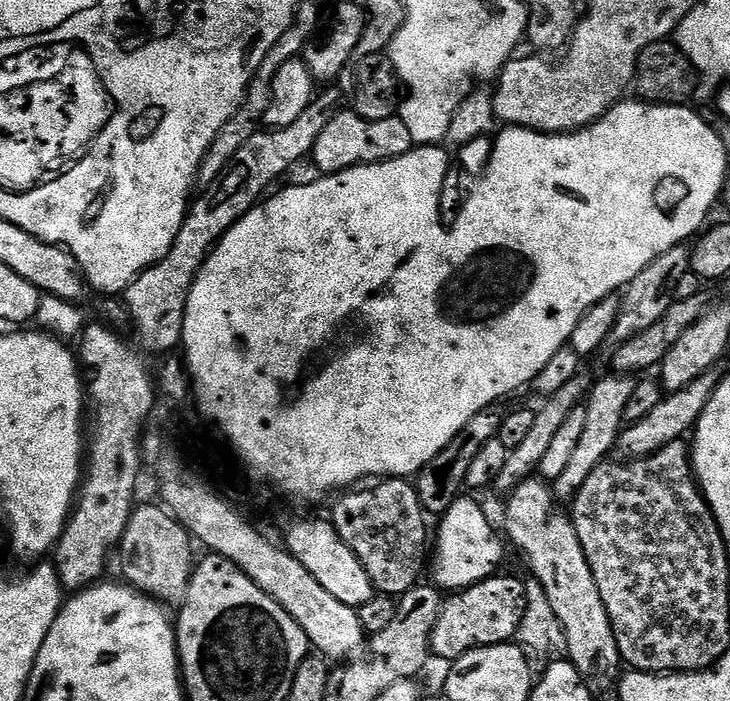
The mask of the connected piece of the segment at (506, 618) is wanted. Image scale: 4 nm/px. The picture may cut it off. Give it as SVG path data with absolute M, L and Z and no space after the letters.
M502 575L489 576L443 601L440 617L432 631L431 655L435 659L437 656L451 662L475 648L509 643L517 635L527 608L525 581L516 576Z

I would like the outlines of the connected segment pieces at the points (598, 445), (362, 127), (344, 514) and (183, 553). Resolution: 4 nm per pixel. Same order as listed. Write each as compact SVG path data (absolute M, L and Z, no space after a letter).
M628 374L611 375L604 376L601 380L597 379L588 392L588 399L583 405L586 410L586 426L582 429L582 438L578 442L578 447L574 449L566 470L562 470L562 474L554 482L554 496L557 501L567 501L575 497L582 482L586 482L586 478L590 478L593 470L599 464L605 463L611 457L608 455L617 447L621 431L625 427L626 402L630 402L634 394L636 380Z
M340 110L330 118L330 122L326 122L326 130L318 134L318 142L314 142L310 160L316 163L317 173L331 174L359 164L377 164L383 160L398 158L409 152L413 146L410 130L399 115L381 120L367 120L357 112Z
M384 478L373 484L376 484L373 488L361 487L337 495L330 519L342 542L350 546L358 562L362 562L366 574L370 574L373 589L377 593L399 598L417 587L421 583L420 575L423 572L425 575L426 557L430 552L429 521L415 487L407 479Z
M159 503L142 504L133 507L132 517L130 522L126 522L126 530L118 545L123 579L138 592L143 592L165 605L179 606L184 603L192 581L194 537L176 521L167 507Z

